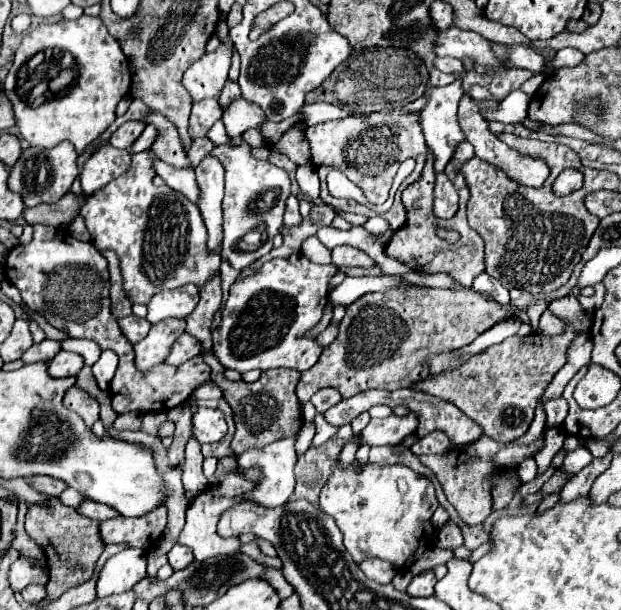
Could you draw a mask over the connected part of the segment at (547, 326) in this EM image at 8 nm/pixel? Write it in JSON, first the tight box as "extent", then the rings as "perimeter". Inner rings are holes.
{"extent":[538,309,566,337],"perimeter":[[[546,309],[546,311],[542,313],[540,321],[538,321],[538,329],[540,329],[542,335],[552,337],[552,335],[562,335],[562,333],[566,331],[566,325],[564,325],[564,321],[560,321],[550,309]]]}

